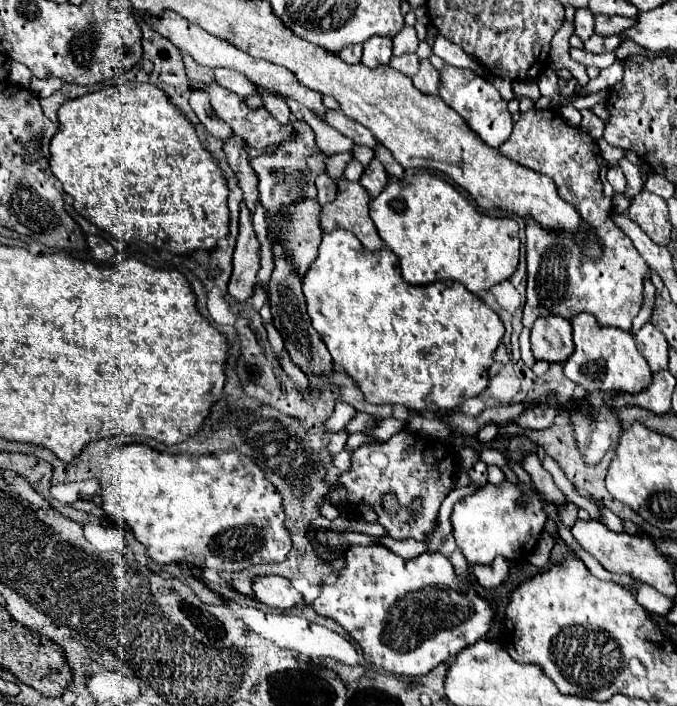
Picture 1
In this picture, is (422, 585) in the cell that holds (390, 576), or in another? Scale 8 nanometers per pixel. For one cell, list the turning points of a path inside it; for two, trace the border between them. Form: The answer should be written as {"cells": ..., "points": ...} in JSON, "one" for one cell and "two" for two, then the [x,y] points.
{"cells":"one","points":[[390,577]]}

